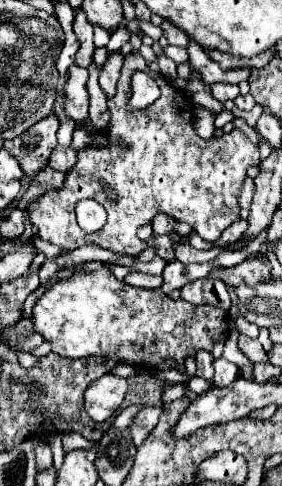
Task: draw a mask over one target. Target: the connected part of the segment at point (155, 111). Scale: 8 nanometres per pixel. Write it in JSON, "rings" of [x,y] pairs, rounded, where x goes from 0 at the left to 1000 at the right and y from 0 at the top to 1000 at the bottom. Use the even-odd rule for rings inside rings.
{"rings":[[[457,109],[443,117],[415,187],[379,204],[379,216],[394,233],[387,261],[372,270],[337,270],[309,245],[294,265],[372,278],[387,298],[280,307],[273,335],[230,356],[223,385],[174,389],[103,418],[96,434],[117,463],[138,467],[138,488],[238,516],[344,500],[415,521],[493,525],[514,516],[514,496],[486,488],[493,471],[535,459],[557,438],[592,438],[628,455],[670,459],[713,492],[762,500],[762,492],[848,451],[855,426],[840,409],[876,368],[876,344],[918,335],[911,298],[848,265],[826,265],[812,278],[713,286],[684,261],[684,228],[663,195],[613,179],[571,150],[543,150],[500,109]],[[479,146],[528,150],[571,183],[571,200],[500,228],[457,228],[443,220],[457,167]],[[365,372],[415,389],[415,418],[387,418],[379,405],[365,405]],[[287,409],[337,409],[387,438],[372,467],[330,484],[294,479],[273,463],[266,422]]]}

